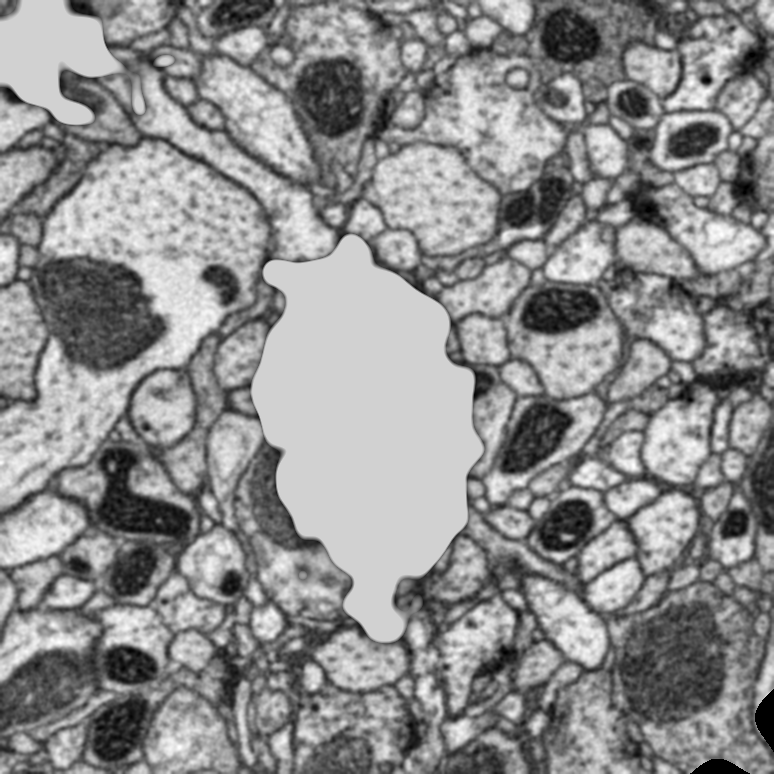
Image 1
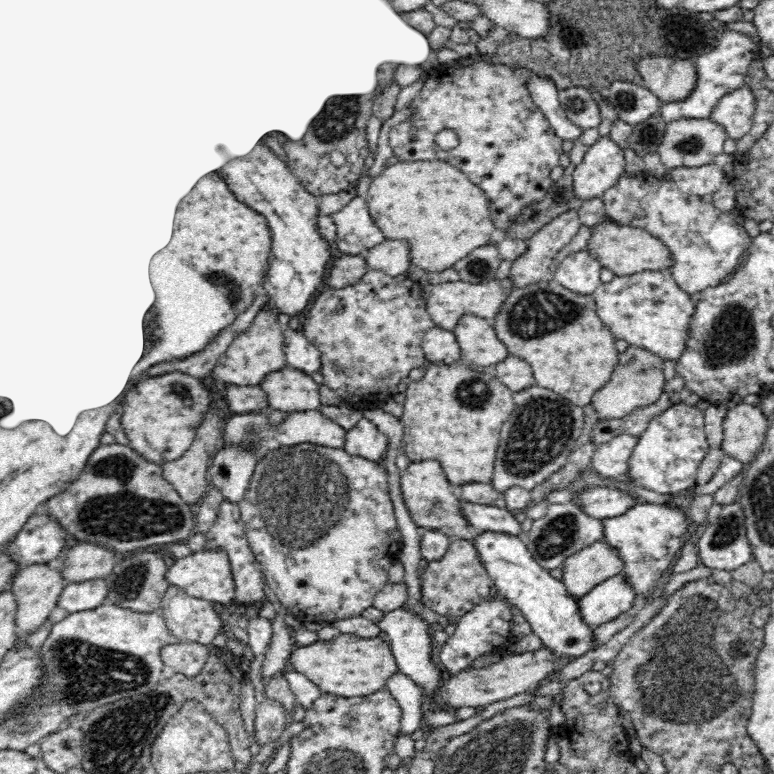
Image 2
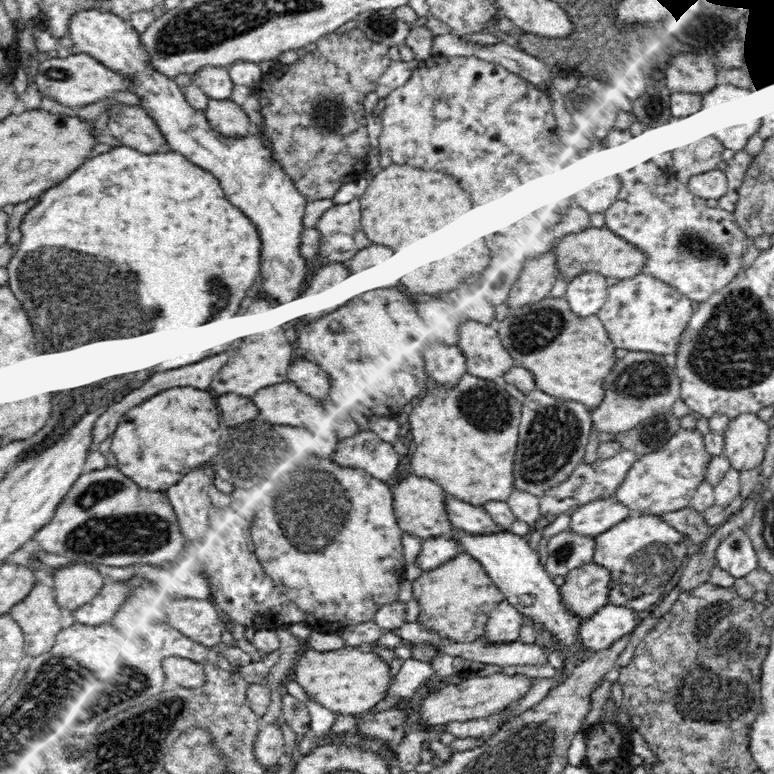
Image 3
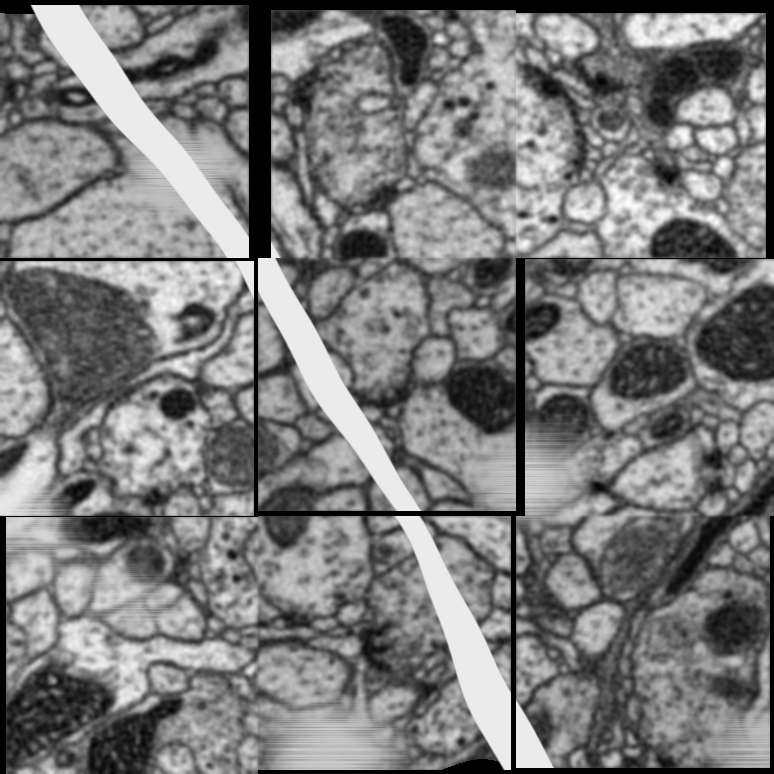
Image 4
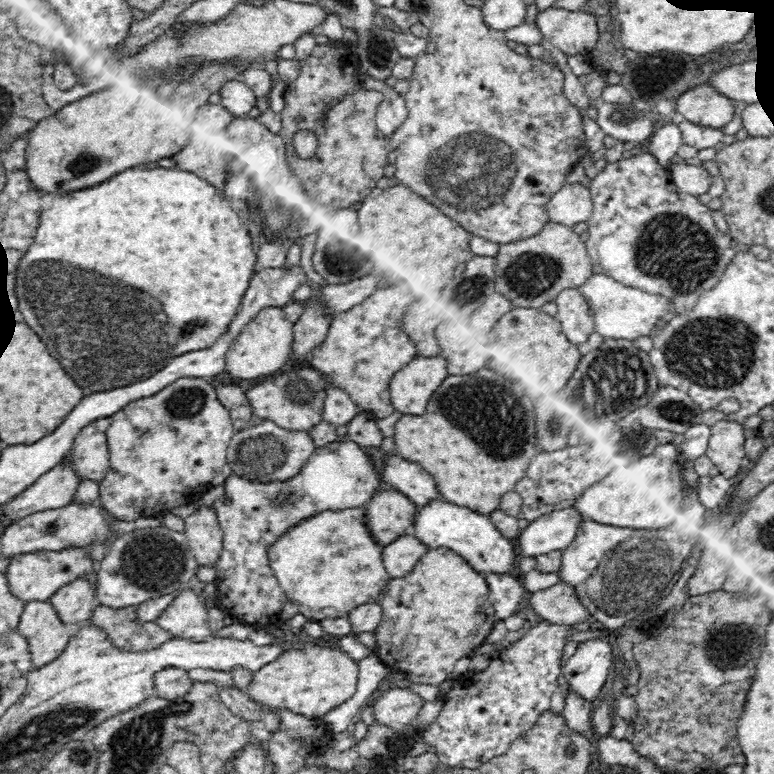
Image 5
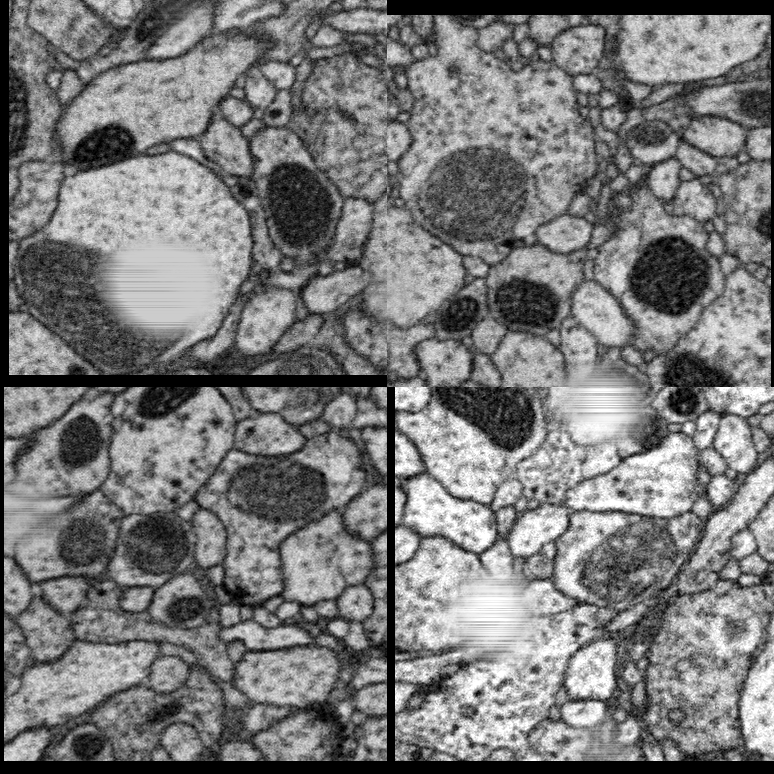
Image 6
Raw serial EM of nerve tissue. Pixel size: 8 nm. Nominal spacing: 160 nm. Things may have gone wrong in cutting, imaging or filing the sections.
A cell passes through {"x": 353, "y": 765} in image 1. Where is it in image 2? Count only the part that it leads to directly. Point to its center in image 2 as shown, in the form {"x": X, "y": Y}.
{"x": 342, "y": 752}

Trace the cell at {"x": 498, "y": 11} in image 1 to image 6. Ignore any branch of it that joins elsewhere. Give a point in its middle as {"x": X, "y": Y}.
{"x": 578, "y": 51}

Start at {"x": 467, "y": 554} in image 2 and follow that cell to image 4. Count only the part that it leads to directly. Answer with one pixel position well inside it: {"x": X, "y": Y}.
{"x": 419, "y": 608}

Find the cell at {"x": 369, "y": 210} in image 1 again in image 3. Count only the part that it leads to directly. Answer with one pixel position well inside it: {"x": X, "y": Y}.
{"x": 340, "y": 232}

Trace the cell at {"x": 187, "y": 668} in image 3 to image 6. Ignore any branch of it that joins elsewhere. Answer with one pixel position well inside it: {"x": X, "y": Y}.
{"x": 167, "y": 674}

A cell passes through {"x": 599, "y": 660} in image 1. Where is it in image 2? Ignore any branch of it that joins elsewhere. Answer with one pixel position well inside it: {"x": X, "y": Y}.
{"x": 555, "y": 615}

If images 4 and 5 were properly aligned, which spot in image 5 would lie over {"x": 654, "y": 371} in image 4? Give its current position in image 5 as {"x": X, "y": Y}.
{"x": 626, "y": 377}

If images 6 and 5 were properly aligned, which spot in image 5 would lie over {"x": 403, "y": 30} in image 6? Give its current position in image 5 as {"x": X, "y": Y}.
{"x": 403, "y": 13}

